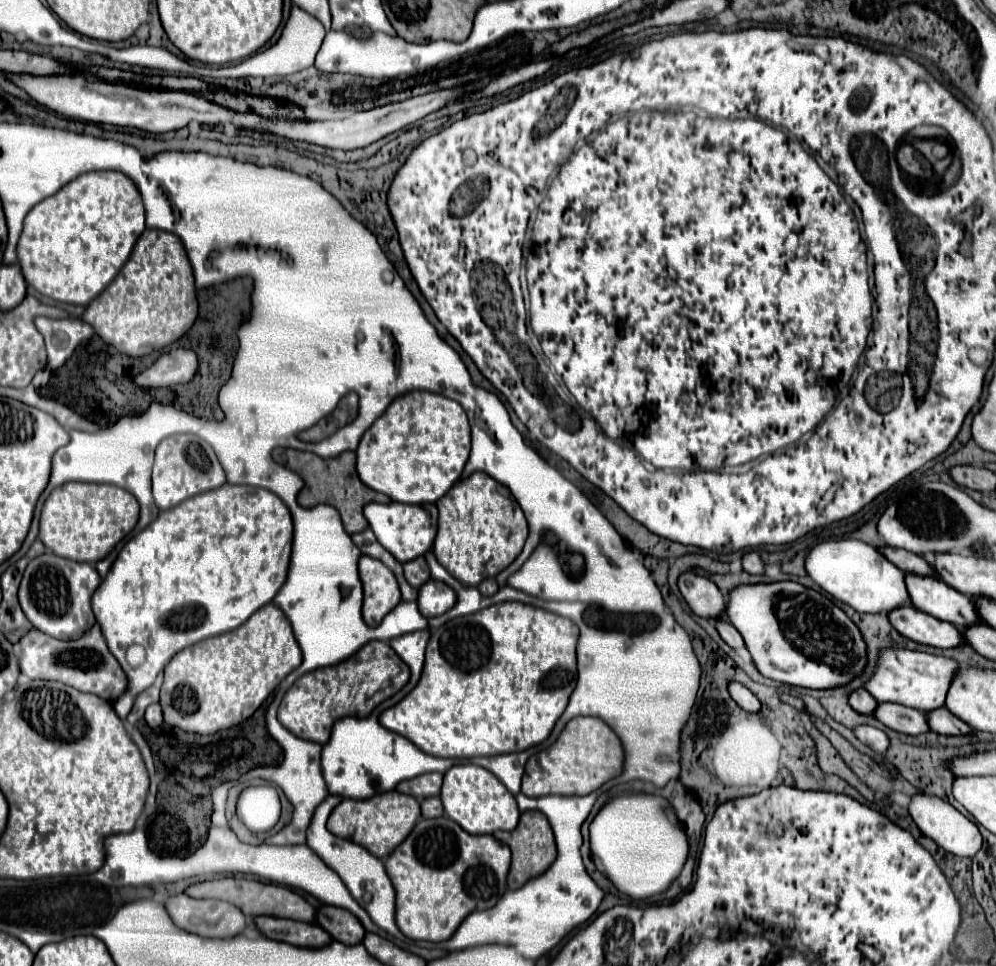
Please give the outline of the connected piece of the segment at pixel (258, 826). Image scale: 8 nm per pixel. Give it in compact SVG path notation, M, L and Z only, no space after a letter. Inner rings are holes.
M269 785L247 787L237 799L237 815L249 831L269 831L281 817L277 791Z

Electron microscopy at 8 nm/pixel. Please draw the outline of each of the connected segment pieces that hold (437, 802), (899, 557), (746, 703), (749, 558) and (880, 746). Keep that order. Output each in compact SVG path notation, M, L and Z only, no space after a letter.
M429 797L429 799L423 799L421 801L421 811L423 811L423 817L441 817L443 815L443 803L439 797Z
M885 547L885 549L881 549L881 553L891 563L895 563L899 569L903 569L905 573L913 573L913 575L921 575L921 577L937 577L931 563L921 555L909 553L905 549L893 549L893 547Z
M729 683L729 693L739 703L739 707L745 709L747 713L759 713L761 711L759 699L747 687L743 687L741 683Z
M749 553L743 557L743 569L753 575L763 575L765 573L765 563L757 553Z
M859 725L857 729L855 729L855 735L857 735L857 739L861 741L861 743L865 743L867 747L871 747L875 753L885 753L887 751L887 747L889 747L889 737L883 733L883 731L879 731L879 729L875 729L875 727L869 727L869 725Z

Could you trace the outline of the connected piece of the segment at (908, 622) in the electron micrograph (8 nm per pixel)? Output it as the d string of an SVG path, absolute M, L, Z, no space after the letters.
M909 605L891 611L889 619L901 635L921 645L929 645L937 649L955 649L965 643L961 629L957 629L951 623L929 617L927 613Z

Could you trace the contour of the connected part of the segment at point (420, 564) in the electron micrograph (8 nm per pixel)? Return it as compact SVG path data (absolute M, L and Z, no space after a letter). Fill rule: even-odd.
M423 557L405 563L403 569L405 569L405 579L407 579L415 589L419 589L423 583L427 583L427 581L431 579L429 565L427 565L427 561L425 561Z

